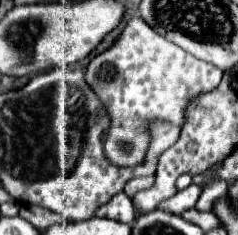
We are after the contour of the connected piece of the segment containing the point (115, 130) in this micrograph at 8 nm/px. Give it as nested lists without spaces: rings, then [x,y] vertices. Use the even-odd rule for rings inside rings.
[[[132,17],[112,47],[90,61],[86,81],[112,115],[112,127],[104,143],[106,157],[116,165],[138,165],[144,161],[150,143],[146,133],[148,121],[164,119],[180,127],[184,123],[188,99],[200,91],[214,89],[222,81],[222,71],[170,43],[152,31],[140,17]],[[124,145],[130,147],[124,149]]]

